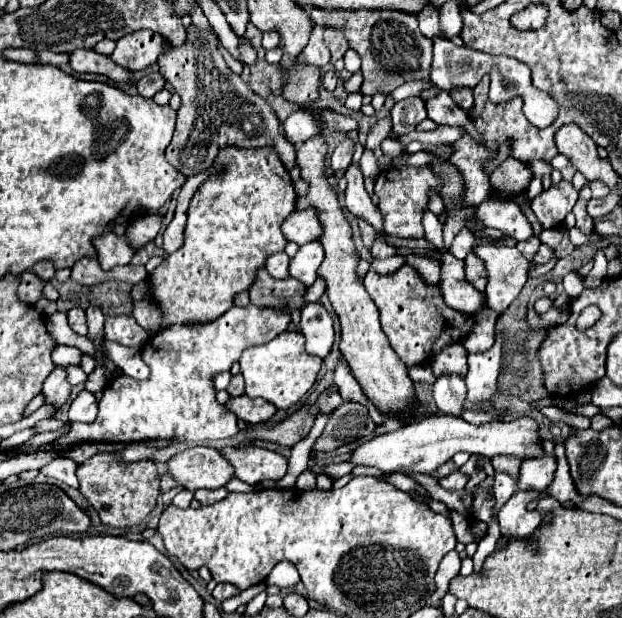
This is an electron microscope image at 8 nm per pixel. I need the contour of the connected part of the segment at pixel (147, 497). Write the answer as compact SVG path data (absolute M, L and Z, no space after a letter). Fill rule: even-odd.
M94 455L78 467L80 493L100 513L100 521L110 527L132 527L146 519L154 509L160 493L160 475L152 461L134 461L134 465L122 465L122 461L110 461L106 455Z

